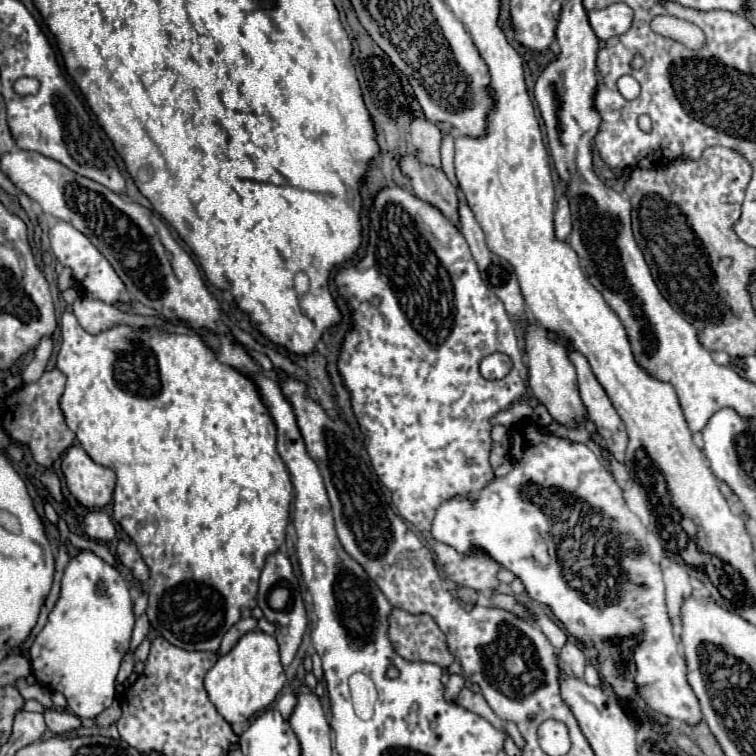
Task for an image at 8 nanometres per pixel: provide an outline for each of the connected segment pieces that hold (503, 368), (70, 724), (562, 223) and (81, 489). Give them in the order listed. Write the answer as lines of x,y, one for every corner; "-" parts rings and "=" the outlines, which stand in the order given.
492,353
482,361
480,373
488,380
499,380
509,373
510,367
512,367
510,357
506,357
504,353
=
48,710
43,712
46,726
51,732
57,735
64,735
72,729
82,727
82,721
78,717
74,717
70,711
=
566,197
558,199
558,207
554,213
554,225
556,225
556,237
562,241
568,239
568,235
572,231
572,219
570,219
570,205
568,205
=
72,445
62,457
62,473
68,491
88,509
100,509
112,501
116,475
112,469
94,463
80,445

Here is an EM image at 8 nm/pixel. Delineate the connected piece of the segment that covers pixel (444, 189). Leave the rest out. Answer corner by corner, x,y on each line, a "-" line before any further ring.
406,155
400,161
402,173
410,179
418,199
434,205
458,227
458,195
454,185
446,179
444,171
422,165
414,155

